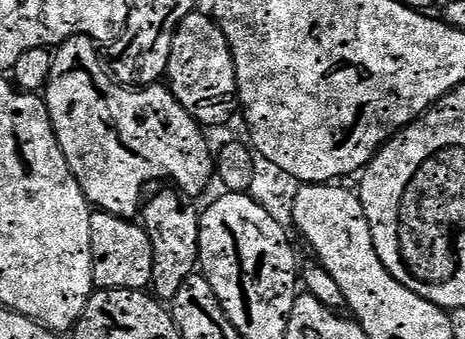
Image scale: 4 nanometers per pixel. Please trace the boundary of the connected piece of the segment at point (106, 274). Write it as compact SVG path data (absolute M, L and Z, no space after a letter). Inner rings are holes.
M95 211L91 214L91 254L96 290L146 290L153 279L153 243L138 220Z

